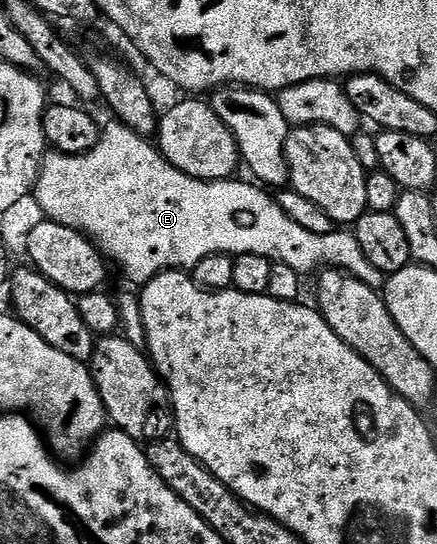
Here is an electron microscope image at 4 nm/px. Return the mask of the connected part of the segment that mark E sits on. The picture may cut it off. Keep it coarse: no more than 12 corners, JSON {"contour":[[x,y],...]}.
{"contour":[[110,121],[32,195],[137,285],[256,253],[388,276],[353,230],[308,233],[253,182],[205,183]]}

